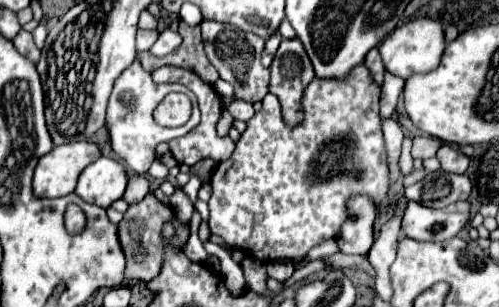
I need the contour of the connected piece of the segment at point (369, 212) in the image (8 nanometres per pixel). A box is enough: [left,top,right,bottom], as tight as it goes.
[336,197,376,255]

